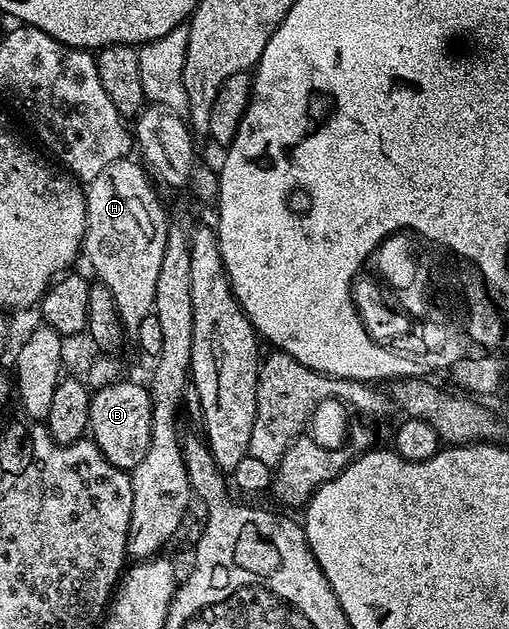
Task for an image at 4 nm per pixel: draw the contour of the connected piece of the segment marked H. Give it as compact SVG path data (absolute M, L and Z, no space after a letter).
M133 159L117 160L112 166L104 166L96 178L85 185L86 193L86 239L84 256L90 259L97 279L108 290L112 290L112 302L116 304L122 327L127 333L137 333L140 322L151 315L156 298L156 277L160 275L160 262L164 258L166 245L166 226L168 215L162 209L154 188L150 185L151 177L141 163L133 164Z

